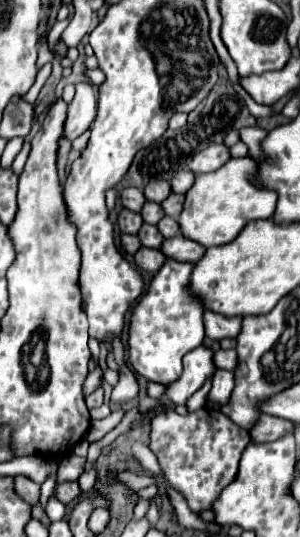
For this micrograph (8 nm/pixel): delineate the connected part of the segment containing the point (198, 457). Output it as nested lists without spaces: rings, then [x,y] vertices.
[[[200,408],[186,416],[174,410],[160,412],[150,428],[150,450],[156,454],[164,478],[186,496],[192,512],[210,510],[220,492],[236,478],[240,454],[250,442],[250,434],[238,428],[220,410],[208,408]]]

